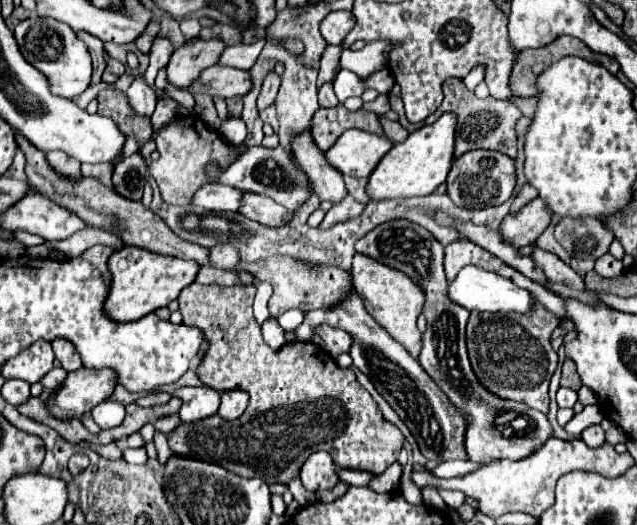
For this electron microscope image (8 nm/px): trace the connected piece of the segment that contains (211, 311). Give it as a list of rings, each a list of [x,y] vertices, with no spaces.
[[[190,284],[186,286],[178,296],[180,300],[180,312],[184,316],[184,324],[188,326],[198,326],[206,338],[210,340],[210,348],[204,356],[204,360],[200,362],[198,366],[198,376],[202,380],[202,384],[206,386],[212,386],[212,388],[218,388],[218,390],[230,390],[230,388],[236,388],[236,390],[246,390],[250,394],[250,404],[246,408],[246,412],[236,418],[236,420],[224,420],[220,416],[210,416],[210,418],[204,418],[200,422],[192,422],[192,424],[180,424],[172,436],[168,438],[168,444],[170,444],[170,450],[172,452],[180,452],[180,454],[186,454],[186,456],[196,456],[198,460],[212,460],[214,464],[222,464],[224,468],[228,468],[230,472],[238,474],[238,476],[244,476],[244,478],[256,478],[256,476],[262,476],[268,484],[276,484],[276,482],[282,482],[282,484],[288,484],[292,478],[296,478],[300,474],[300,468],[302,464],[306,462],[306,458],[310,454],[314,454],[316,450],[326,450],[332,454],[334,458],[334,464],[338,468],[356,468],[356,470],[370,470],[374,474],[382,474],[392,462],[398,460],[398,452],[402,450],[402,432],[388,420],[384,420],[378,404],[374,402],[374,398],[366,392],[366,388],[362,388],[362,384],[356,380],[356,374],[352,368],[340,368],[320,346],[312,344],[312,342],[290,342],[286,346],[282,346],[280,350],[272,350],[264,340],[262,340],[262,334],[260,334],[260,326],[252,314],[252,300],[254,300],[254,292],[256,292],[256,286],[216,286],[216,284],[210,284],[210,286],[202,286],[202,284]]]

